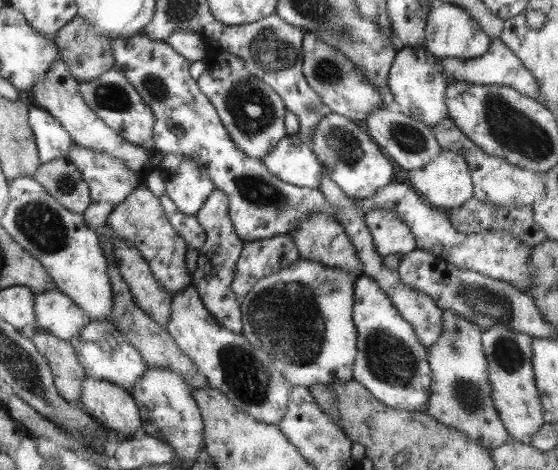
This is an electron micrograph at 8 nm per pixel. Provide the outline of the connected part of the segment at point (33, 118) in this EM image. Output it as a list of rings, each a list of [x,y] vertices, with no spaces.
[[[29,107],[28,122],[35,134],[41,164],[65,159],[76,145],[59,120],[42,108]]]

